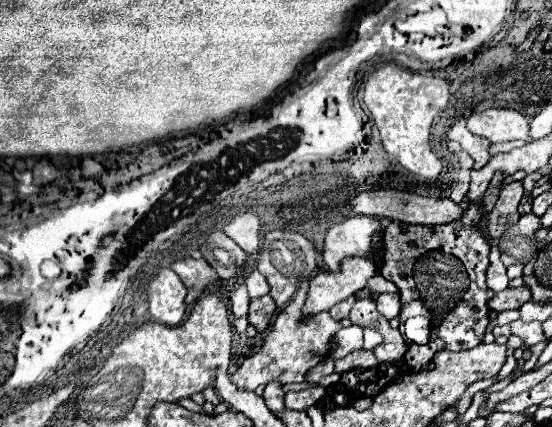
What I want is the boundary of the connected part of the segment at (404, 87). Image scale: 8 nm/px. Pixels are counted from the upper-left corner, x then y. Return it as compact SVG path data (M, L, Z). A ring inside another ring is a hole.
M389 62L377 68L369 76L365 84L365 94L363 94L363 102L367 104L371 116L375 118L375 124L379 126L383 148L389 154L393 154L399 160L399 164L405 166L409 172L427 180L435 180L443 170L441 160L433 154L429 146L429 132L431 132L433 120L443 110L447 110L449 100L451 100L449 82L437 76L423 76L423 74L405 70L395 62ZM399 106L403 110L403 118L399 116Z

